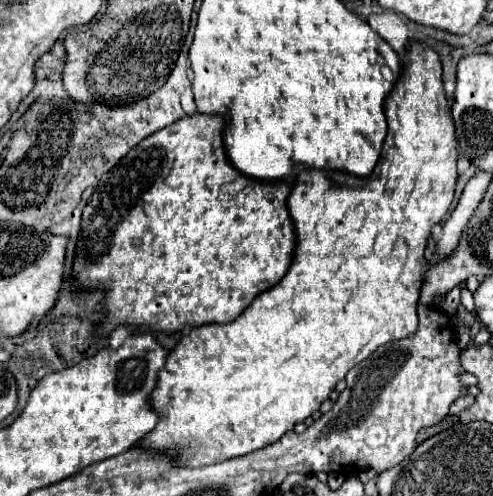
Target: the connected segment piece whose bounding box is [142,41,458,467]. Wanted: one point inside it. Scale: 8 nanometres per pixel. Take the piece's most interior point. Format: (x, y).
(227, 390)

